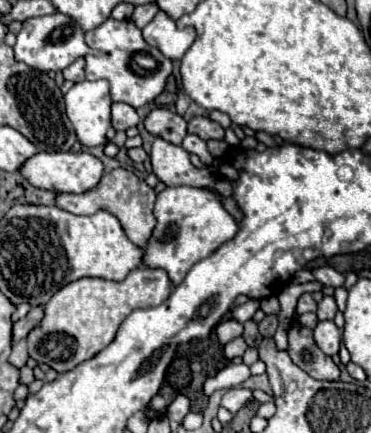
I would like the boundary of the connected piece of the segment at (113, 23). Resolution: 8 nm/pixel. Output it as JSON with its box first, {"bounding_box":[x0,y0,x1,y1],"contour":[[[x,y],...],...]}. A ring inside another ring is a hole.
{"bounding_box":[85,19,171,109],"contour":[[[107,19],[101,27],[95,31],[85,33],[85,43],[95,49],[95,55],[85,57],[85,77],[89,81],[95,79],[107,79],[111,83],[111,99],[113,101],[123,101],[129,103],[131,107],[139,109],[147,103],[151,103],[165,87],[167,77],[171,75],[171,61],[161,55],[159,49],[151,47],[145,43],[141,37],[141,29],[133,25],[133,21],[117,21],[117,19]],[[137,53],[147,53],[157,61],[155,69],[143,69],[133,61],[133,55]]]}

